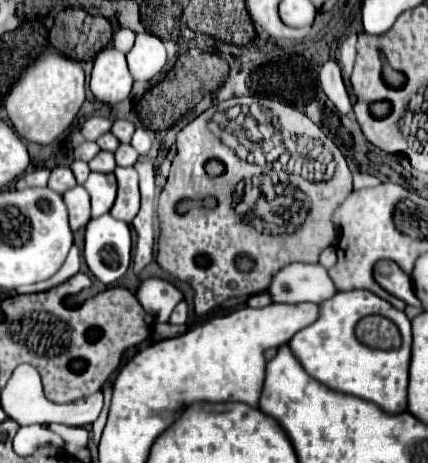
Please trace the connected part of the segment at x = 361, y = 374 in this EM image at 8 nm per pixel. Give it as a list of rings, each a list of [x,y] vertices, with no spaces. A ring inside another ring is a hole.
[[[355,289],[355,291],[341,291],[335,293],[331,299],[319,303],[319,319],[309,327],[301,329],[291,341],[289,347],[293,355],[299,359],[303,369],[323,383],[325,387],[355,395],[367,401],[373,401],[387,413],[403,413],[407,409],[407,371],[409,371],[409,357],[411,357],[411,321],[407,315],[391,303],[379,299],[371,291]],[[365,315],[383,315],[391,319],[403,337],[403,345],[399,349],[383,351],[363,345],[355,337],[355,325]]]

